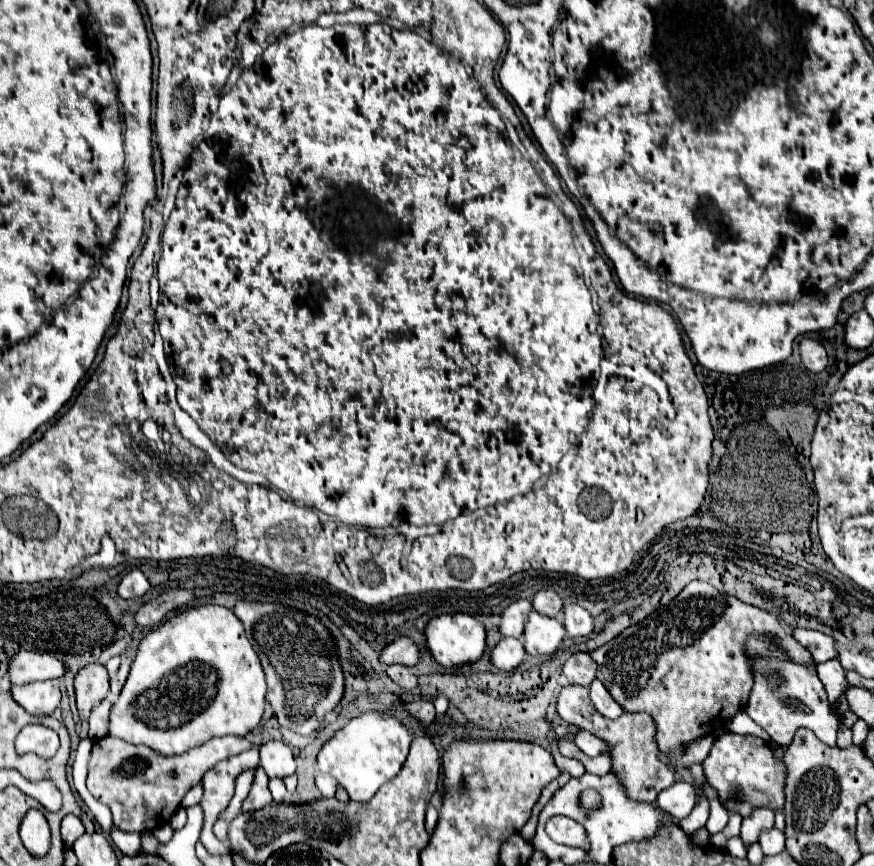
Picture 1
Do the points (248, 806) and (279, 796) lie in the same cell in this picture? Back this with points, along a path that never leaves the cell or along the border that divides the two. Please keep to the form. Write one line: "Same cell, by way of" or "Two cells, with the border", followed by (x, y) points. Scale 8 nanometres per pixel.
Two cells, with the border (270, 779), (268, 787), (271, 791), (274, 803)

